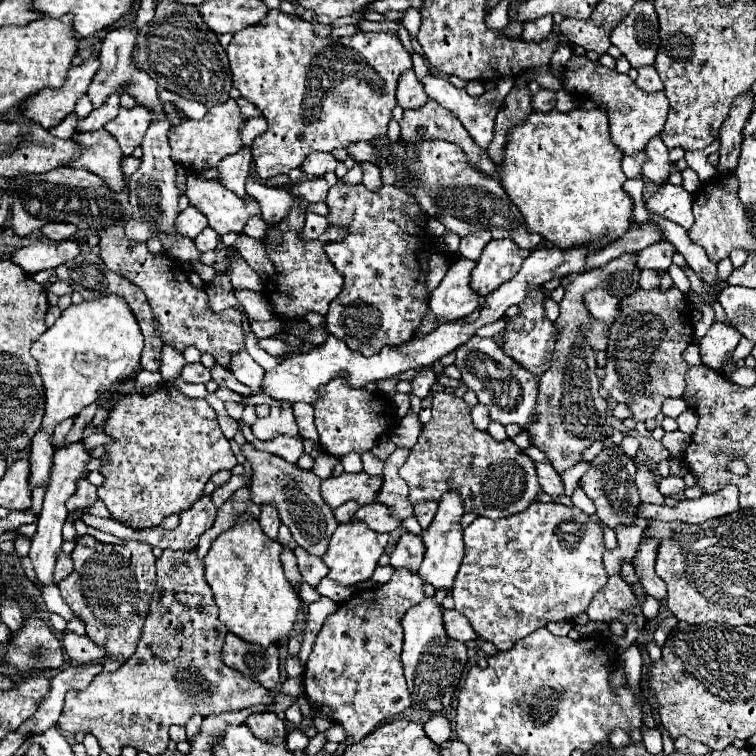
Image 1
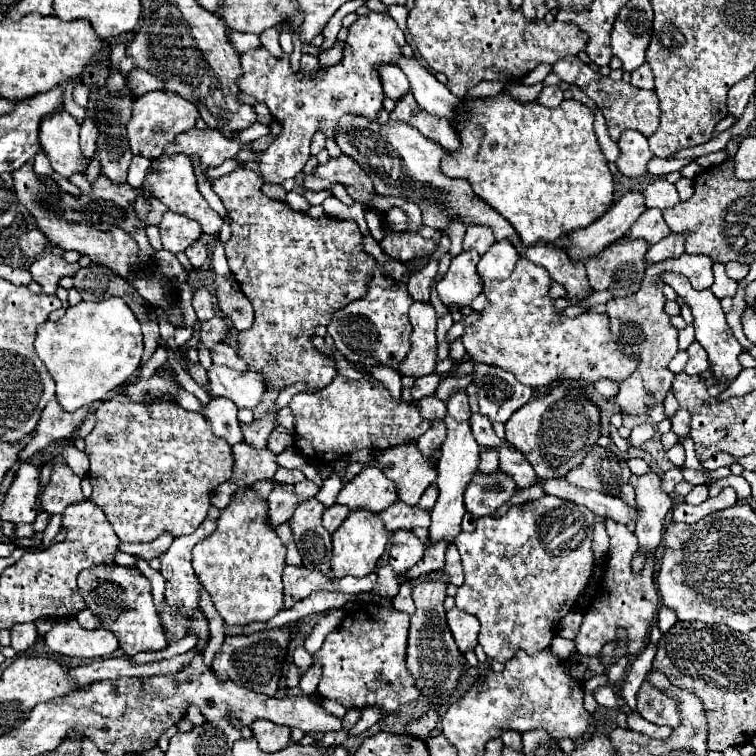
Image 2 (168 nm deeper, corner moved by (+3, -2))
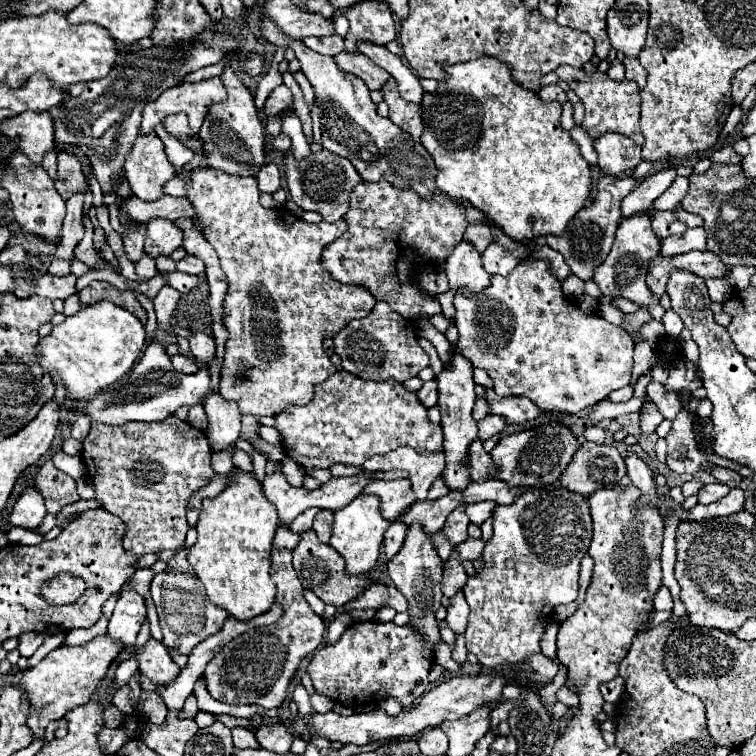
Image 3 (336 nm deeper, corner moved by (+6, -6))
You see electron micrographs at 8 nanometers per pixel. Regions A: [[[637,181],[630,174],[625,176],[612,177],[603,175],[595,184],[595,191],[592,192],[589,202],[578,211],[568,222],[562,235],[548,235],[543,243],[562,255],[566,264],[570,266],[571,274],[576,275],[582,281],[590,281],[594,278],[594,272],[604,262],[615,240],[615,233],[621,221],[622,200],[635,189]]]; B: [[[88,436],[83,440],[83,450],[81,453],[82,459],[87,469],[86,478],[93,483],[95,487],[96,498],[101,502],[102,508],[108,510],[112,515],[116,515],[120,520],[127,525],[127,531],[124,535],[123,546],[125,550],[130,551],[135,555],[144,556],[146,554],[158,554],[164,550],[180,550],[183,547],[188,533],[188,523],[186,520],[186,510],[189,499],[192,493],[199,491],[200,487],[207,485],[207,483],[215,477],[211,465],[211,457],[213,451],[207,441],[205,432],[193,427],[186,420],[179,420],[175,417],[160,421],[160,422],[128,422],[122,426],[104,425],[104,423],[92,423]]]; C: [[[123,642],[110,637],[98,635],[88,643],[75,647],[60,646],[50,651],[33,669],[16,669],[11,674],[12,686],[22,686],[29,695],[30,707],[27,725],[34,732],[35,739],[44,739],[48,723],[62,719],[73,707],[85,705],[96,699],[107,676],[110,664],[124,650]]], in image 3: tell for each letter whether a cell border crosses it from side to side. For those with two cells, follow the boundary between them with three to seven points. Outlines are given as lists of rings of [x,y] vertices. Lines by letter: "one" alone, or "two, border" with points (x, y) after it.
A: one
B: one
C: one

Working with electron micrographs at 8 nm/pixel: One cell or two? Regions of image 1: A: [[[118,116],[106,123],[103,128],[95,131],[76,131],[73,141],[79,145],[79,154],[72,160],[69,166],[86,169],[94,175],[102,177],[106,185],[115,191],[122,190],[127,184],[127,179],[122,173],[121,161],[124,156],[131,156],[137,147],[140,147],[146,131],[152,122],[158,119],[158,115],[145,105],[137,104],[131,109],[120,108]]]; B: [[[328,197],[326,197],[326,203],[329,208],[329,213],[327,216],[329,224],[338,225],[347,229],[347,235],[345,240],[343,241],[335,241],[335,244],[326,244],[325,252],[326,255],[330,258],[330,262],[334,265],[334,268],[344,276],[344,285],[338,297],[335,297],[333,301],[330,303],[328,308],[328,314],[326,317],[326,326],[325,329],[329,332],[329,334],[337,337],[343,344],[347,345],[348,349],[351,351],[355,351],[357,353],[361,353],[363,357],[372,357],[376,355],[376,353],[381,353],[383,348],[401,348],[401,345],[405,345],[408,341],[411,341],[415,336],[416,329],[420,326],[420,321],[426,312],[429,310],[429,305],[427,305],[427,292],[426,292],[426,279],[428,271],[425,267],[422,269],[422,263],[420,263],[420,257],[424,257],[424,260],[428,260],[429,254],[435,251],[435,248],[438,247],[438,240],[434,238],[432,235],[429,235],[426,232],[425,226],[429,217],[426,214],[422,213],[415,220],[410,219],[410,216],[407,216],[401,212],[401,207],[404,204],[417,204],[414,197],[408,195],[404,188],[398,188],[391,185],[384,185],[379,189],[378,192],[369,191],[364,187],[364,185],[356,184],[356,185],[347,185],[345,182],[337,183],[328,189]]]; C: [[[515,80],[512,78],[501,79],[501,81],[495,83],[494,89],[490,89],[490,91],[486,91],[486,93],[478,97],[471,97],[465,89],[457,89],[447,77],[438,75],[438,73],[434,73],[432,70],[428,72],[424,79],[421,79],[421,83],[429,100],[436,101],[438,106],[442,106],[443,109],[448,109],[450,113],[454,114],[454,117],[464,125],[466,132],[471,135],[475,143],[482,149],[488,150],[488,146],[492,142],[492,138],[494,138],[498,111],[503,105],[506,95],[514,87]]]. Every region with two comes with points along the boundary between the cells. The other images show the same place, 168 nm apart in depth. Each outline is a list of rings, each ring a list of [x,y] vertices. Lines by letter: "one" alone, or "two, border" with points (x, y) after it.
A: two, border (103, 127), (115, 141), (125, 155)
B: one
C: one

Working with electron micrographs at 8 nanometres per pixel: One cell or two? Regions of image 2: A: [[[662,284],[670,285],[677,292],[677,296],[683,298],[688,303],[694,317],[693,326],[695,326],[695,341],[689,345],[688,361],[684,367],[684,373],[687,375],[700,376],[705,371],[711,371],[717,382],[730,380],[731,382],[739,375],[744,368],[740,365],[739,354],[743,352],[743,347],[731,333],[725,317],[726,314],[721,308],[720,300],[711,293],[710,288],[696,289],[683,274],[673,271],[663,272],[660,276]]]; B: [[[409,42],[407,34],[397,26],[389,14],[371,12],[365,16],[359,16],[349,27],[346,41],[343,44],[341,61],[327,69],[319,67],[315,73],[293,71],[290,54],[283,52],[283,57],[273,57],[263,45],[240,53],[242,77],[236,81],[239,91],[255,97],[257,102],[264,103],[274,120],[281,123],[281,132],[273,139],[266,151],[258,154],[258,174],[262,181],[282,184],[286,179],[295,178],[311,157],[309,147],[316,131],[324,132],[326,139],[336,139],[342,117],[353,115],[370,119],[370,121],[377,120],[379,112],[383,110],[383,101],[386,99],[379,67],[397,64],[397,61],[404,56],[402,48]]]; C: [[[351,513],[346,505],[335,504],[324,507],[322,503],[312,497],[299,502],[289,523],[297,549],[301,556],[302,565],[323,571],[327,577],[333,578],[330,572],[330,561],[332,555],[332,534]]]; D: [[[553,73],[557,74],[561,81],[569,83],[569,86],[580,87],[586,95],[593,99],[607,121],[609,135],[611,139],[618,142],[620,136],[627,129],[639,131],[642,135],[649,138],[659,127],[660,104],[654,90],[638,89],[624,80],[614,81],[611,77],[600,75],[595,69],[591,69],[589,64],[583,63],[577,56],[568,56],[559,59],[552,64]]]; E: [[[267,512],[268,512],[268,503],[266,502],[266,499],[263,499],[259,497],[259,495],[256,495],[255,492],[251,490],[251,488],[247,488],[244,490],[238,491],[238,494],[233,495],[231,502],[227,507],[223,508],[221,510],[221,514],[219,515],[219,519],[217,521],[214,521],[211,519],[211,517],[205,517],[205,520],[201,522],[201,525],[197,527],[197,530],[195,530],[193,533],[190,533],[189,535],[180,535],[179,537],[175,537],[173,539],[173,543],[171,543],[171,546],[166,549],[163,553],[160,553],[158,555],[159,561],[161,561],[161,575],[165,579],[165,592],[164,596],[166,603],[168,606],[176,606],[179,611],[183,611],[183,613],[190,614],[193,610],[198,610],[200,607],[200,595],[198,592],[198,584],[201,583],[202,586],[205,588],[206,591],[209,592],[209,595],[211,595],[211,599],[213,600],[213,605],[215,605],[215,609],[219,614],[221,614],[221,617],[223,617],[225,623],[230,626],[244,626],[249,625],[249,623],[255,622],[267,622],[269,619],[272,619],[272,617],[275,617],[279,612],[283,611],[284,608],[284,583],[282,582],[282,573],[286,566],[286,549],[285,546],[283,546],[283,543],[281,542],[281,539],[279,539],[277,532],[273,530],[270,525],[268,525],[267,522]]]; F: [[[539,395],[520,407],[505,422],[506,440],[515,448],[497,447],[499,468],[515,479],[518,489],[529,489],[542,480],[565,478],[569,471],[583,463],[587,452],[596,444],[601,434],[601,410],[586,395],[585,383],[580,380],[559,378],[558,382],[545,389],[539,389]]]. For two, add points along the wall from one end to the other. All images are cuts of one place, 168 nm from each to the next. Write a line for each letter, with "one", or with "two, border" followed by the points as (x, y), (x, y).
A: two, border (695, 340), (706, 352), (711, 370)
B: one
C: two, border (326, 507), (322, 512), (322, 524), (331, 534)
D: one
E: two, border (216, 521), (215, 528), (192, 548), (191, 566), (199, 582)
F: two, border (515, 449), (525, 457), (541, 480)

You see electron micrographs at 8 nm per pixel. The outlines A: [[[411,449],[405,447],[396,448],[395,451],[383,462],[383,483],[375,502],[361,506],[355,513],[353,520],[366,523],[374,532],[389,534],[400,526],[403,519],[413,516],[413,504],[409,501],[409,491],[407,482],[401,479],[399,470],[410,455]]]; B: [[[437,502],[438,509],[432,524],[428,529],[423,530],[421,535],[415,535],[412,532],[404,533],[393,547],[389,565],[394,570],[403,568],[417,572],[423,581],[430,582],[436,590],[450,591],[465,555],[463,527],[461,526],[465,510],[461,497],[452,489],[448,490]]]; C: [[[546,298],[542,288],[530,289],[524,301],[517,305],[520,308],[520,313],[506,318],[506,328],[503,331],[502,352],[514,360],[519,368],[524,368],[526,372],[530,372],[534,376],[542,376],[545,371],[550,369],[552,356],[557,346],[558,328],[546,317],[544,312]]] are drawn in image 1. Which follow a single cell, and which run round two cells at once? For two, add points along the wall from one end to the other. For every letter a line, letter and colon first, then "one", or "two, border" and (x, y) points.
A: two, border (375, 502), (380, 501), (386, 504), (391, 509), (391, 512), (401, 520)
B: two, border (421, 535), (425, 550), (417, 572)
C: one

